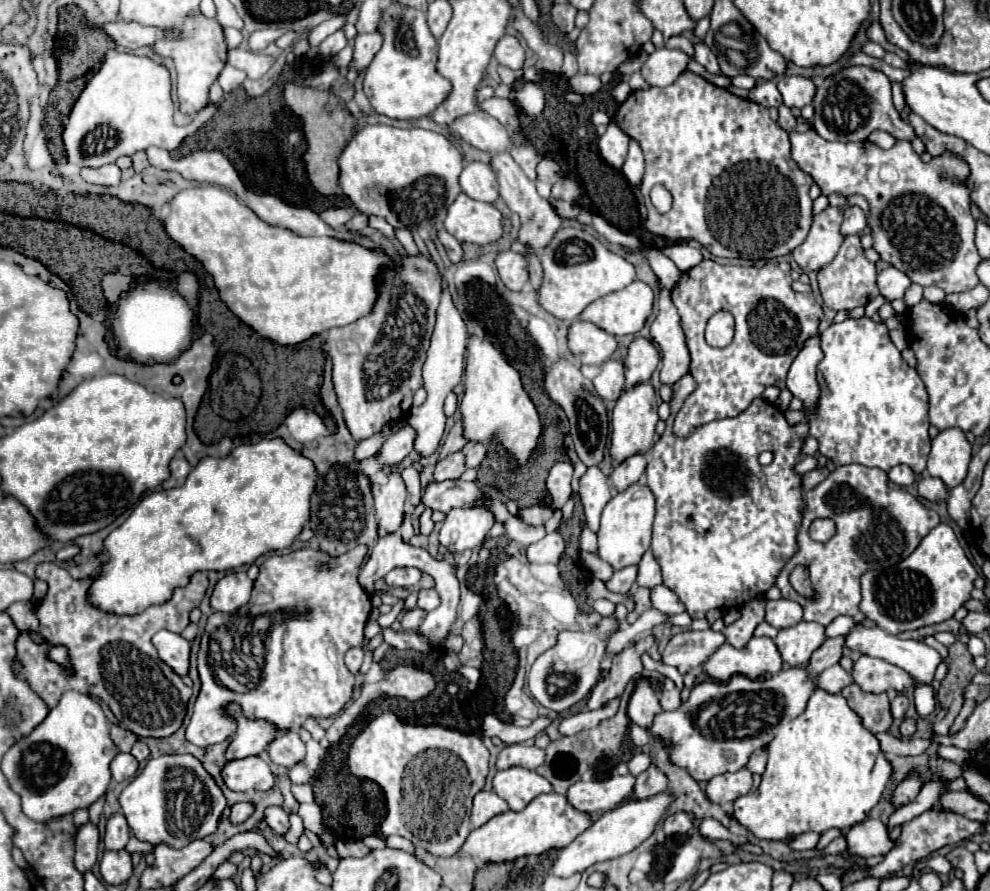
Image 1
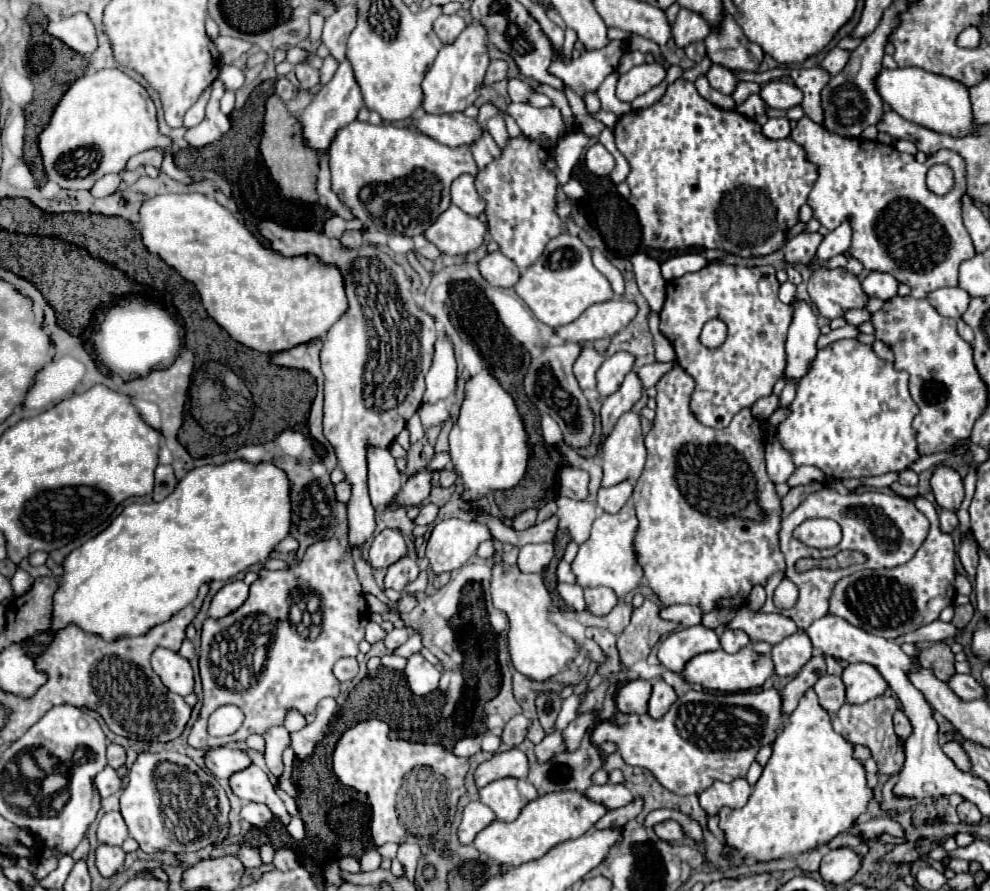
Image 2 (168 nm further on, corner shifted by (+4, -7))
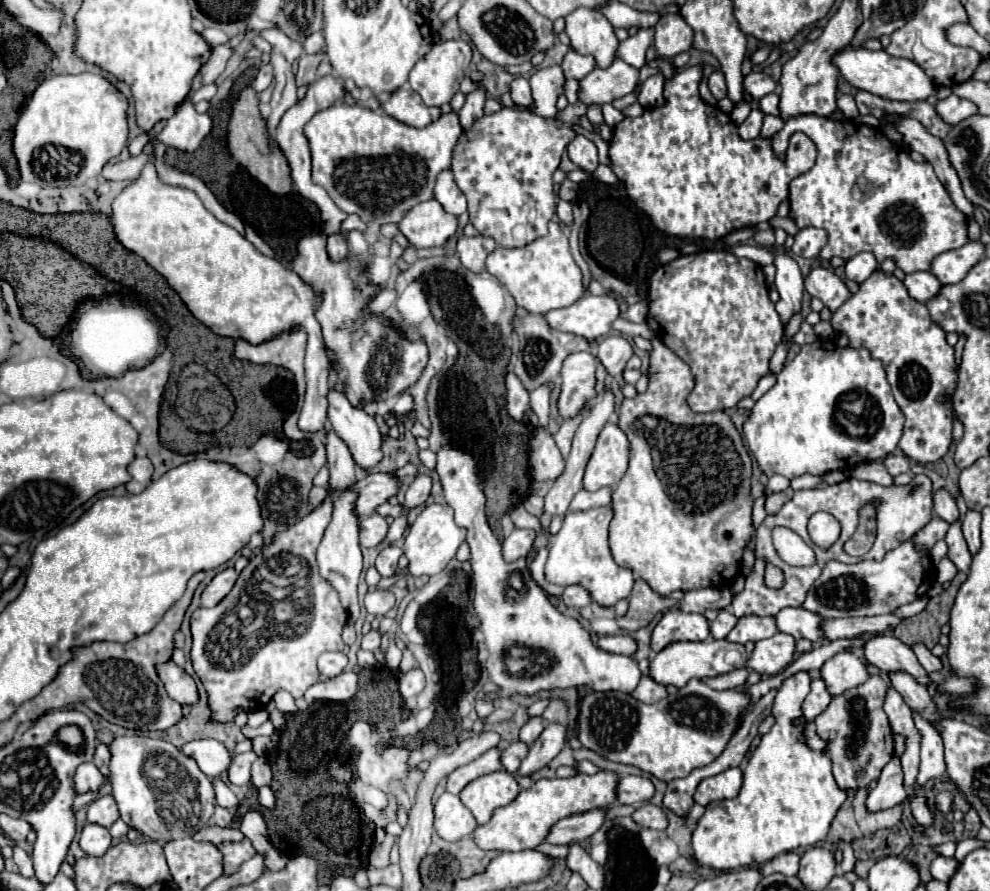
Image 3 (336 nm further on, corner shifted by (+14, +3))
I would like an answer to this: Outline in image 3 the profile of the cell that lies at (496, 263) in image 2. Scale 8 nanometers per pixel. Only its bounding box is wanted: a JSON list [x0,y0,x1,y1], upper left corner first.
[457,236,497,272]

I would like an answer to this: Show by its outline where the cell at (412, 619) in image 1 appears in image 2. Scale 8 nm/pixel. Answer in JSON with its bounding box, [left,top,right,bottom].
[385,628,409,650]

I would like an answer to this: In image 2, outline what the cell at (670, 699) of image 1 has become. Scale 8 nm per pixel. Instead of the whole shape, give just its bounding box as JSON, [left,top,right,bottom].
[649,680,677,718]

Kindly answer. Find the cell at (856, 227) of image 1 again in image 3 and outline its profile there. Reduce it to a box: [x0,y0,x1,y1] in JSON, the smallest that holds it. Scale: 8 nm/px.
[793,228,827,258]

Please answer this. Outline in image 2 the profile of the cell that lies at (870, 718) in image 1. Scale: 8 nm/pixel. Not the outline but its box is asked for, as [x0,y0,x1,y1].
[833,694,905,776]

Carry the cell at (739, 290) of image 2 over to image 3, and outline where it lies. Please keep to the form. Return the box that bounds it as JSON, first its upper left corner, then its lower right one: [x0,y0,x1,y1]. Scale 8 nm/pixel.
[647,250,783,412]

